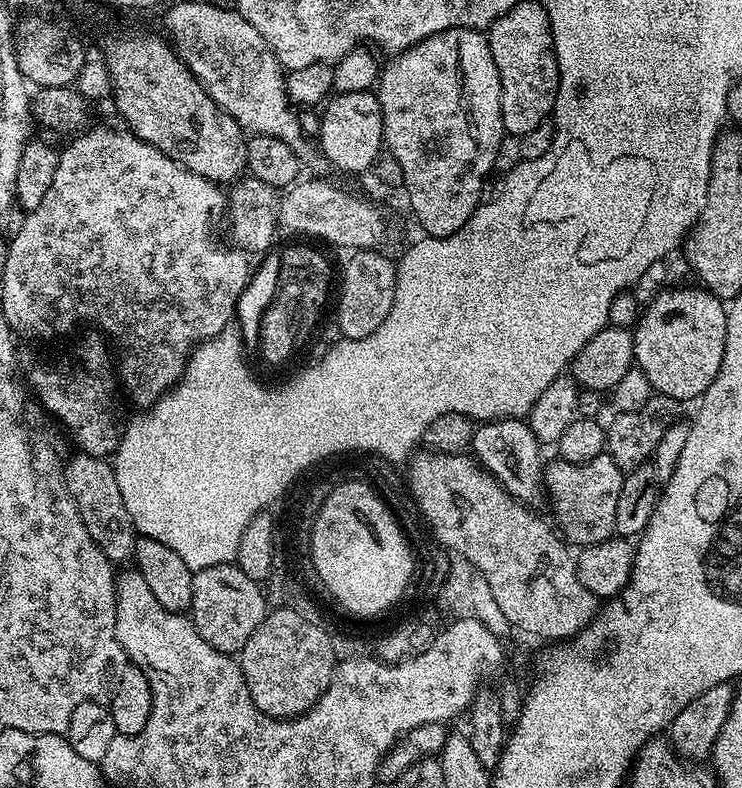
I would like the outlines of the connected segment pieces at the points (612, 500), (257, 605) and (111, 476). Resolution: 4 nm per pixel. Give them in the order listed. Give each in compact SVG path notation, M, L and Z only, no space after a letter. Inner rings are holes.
M607 454L581 464L571 464L559 458L553 460L553 464L551 461L544 469L544 490L547 499L552 499L555 523L563 539L572 546L613 539L616 530L614 509L618 506L618 494L622 494L625 473Z
M229 562L201 568L192 577L194 582L194 598L190 609L192 625L214 646L214 650L229 654L238 654L250 642L250 634L258 630L264 620L264 592L257 581L246 578L235 563Z
M77 451L75 455L69 460L67 457L64 464L64 481L68 493L78 506L78 514L82 514L82 522L86 522L86 530L90 530L90 538L94 538L108 560L131 561L136 554L138 533L132 524L130 513L126 511L126 502L122 502L115 467L107 459L98 456L87 456L81 451Z

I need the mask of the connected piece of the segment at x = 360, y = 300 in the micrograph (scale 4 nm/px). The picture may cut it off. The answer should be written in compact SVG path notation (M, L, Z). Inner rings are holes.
M356 250L344 264L344 277L340 280L340 301L334 312L343 339L361 340L374 334L374 330L386 322L386 314L390 314L396 289L396 266L391 259L388 261L382 255L378 250Z

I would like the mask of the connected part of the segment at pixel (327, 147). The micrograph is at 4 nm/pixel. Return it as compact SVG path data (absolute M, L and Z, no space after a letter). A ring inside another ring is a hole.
M375 91L333 95L322 111L320 144L324 147L325 158L340 172L367 173L384 148L384 119Z

